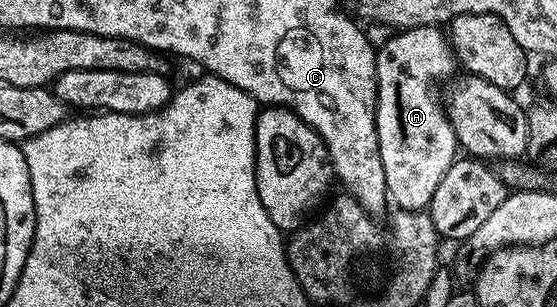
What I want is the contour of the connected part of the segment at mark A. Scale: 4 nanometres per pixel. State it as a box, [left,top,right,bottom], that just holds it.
[375,25,460,210]

